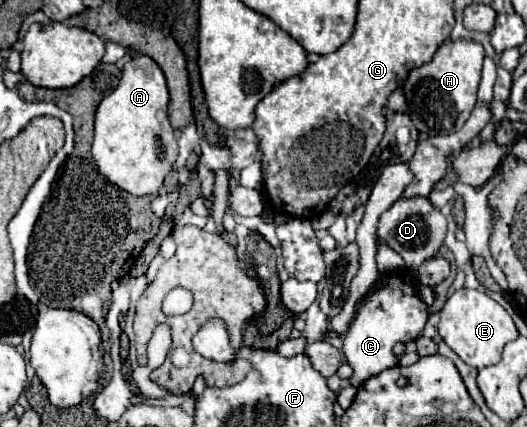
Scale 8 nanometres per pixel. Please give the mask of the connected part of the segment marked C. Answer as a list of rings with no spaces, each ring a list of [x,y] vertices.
[[[406,269],[392,271],[392,273],[386,273],[380,279],[378,287],[372,293],[368,293],[366,299],[360,303],[356,319],[352,321],[348,333],[344,335],[344,355],[354,369],[354,375],[350,379],[350,383],[354,387],[360,387],[366,379],[378,375],[380,371],[398,365],[398,359],[392,353],[392,347],[398,341],[420,337],[420,333],[428,321],[430,305],[426,305],[418,297],[416,285],[418,283],[410,271],[406,271]]]

